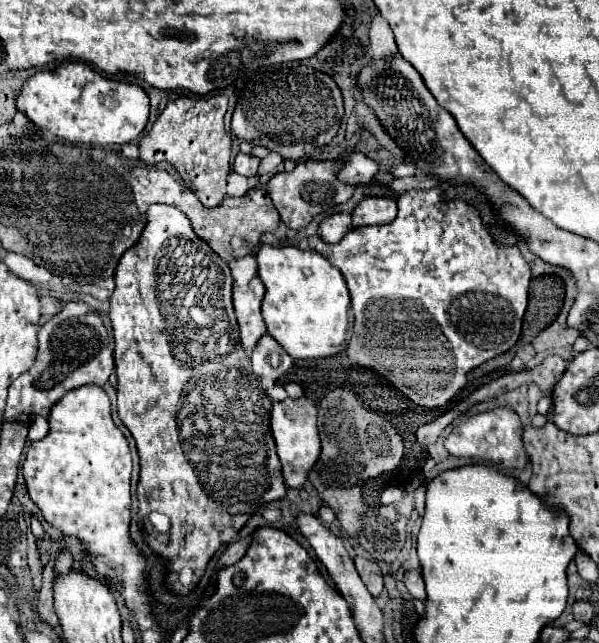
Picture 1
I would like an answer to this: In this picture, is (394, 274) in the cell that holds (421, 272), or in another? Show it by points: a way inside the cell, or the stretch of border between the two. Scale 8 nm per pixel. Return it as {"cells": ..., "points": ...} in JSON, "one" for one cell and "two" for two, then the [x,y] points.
{"cells":"one","points":[[401,276]]}

